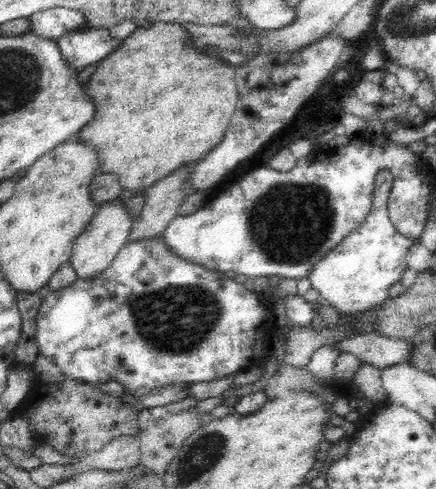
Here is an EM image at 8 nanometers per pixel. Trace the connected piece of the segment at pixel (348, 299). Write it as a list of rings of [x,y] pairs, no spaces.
[[[379,172],[372,206],[364,222],[325,254],[308,276],[311,288],[320,293],[320,300],[341,314],[356,315],[382,306],[389,299],[390,286],[400,281],[407,268],[406,252],[415,242],[398,233],[389,219],[387,203],[392,182],[391,172]]]

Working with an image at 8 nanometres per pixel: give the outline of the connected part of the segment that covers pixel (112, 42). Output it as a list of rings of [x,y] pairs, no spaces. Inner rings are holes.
[[[86,27],[65,32],[57,38],[64,61],[80,72],[89,64],[106,58],[123,40],[110,36],[108,28]]]

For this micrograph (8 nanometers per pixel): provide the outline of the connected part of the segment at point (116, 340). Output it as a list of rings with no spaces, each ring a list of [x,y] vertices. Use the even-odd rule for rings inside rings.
[[[160,236],[139,241],[131,240],[121,248],[120,252],[114,257],[113,263],[106,270],[100,271],[100,274],[93,276],[85,284],[78,278],[67,287],[51,291],[43,299],[36,318],[35,338],[41,355],[51,358],[60,367],[64,375],[68,375],[70,378],[82,379],[95,386],[115,380],[128,389],[130,396],[138,398],[146,393],[153,393],[159,388],[178,384],[179,382],[194,384],[224,378],[254,365],[256,358],[264,356],[266,350],[270,348],[270,346],[266,346],[270,336],[260,336],[264,323],[268,322],[268,318],[273,318],[272,308],[266,308],[264,302],[266,302],[266,298],[256,294],[252,288],[244,286],[242,279],[233,279],[226,276],[224,272],[206,270],[205,266],[194,264],[192,261],[176,256]]]

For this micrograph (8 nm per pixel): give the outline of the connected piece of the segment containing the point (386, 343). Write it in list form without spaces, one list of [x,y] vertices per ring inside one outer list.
[[[376,333],[348,336],[333,342],[342,355],[353,355],[363,364],[380,370],[407,363],[410,360],[409,342],[390,339]]]

